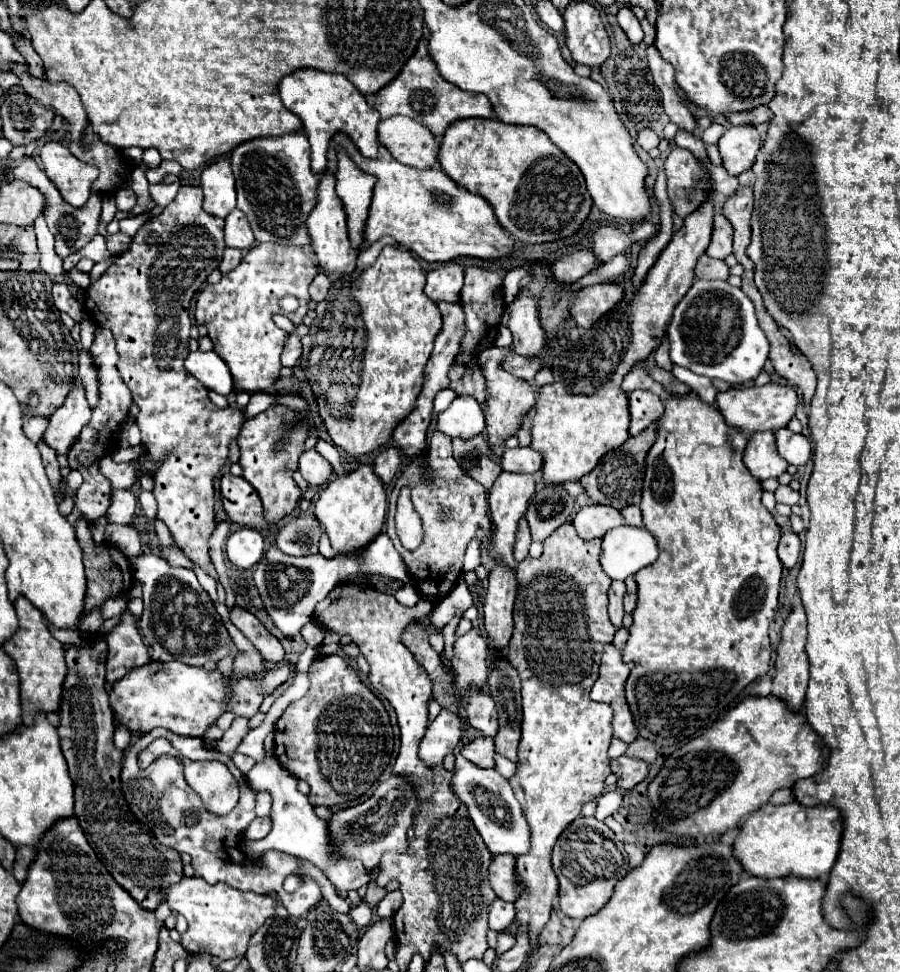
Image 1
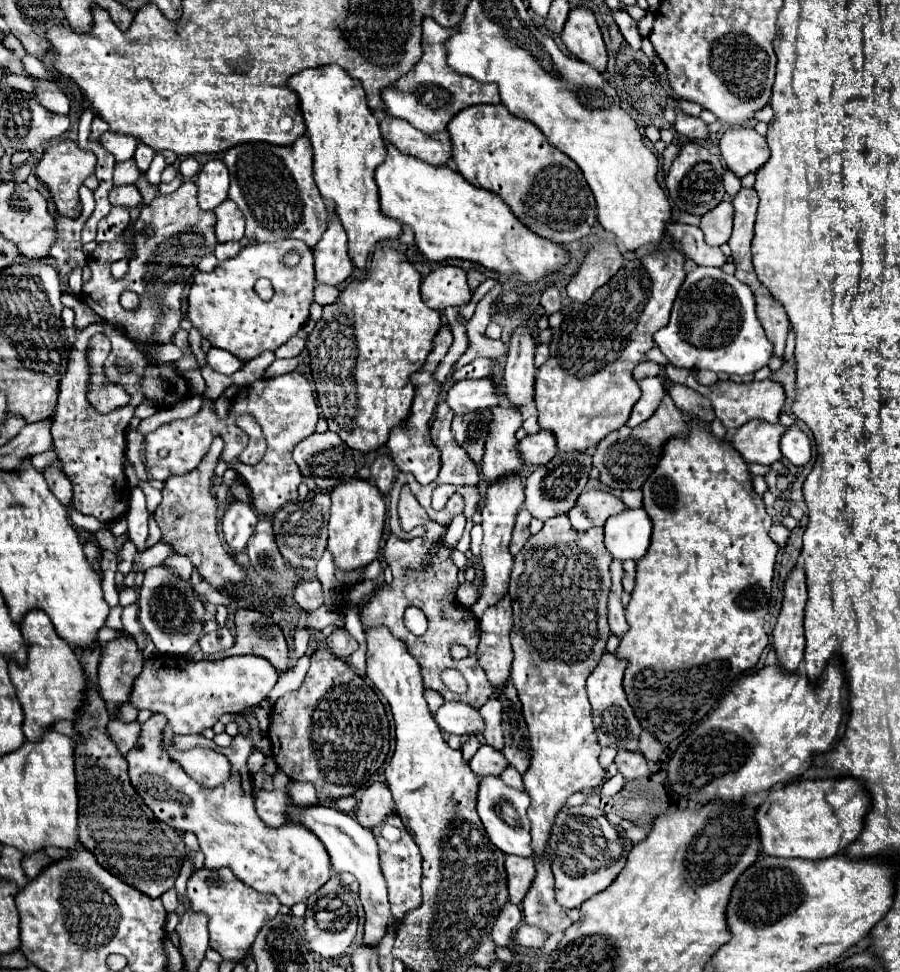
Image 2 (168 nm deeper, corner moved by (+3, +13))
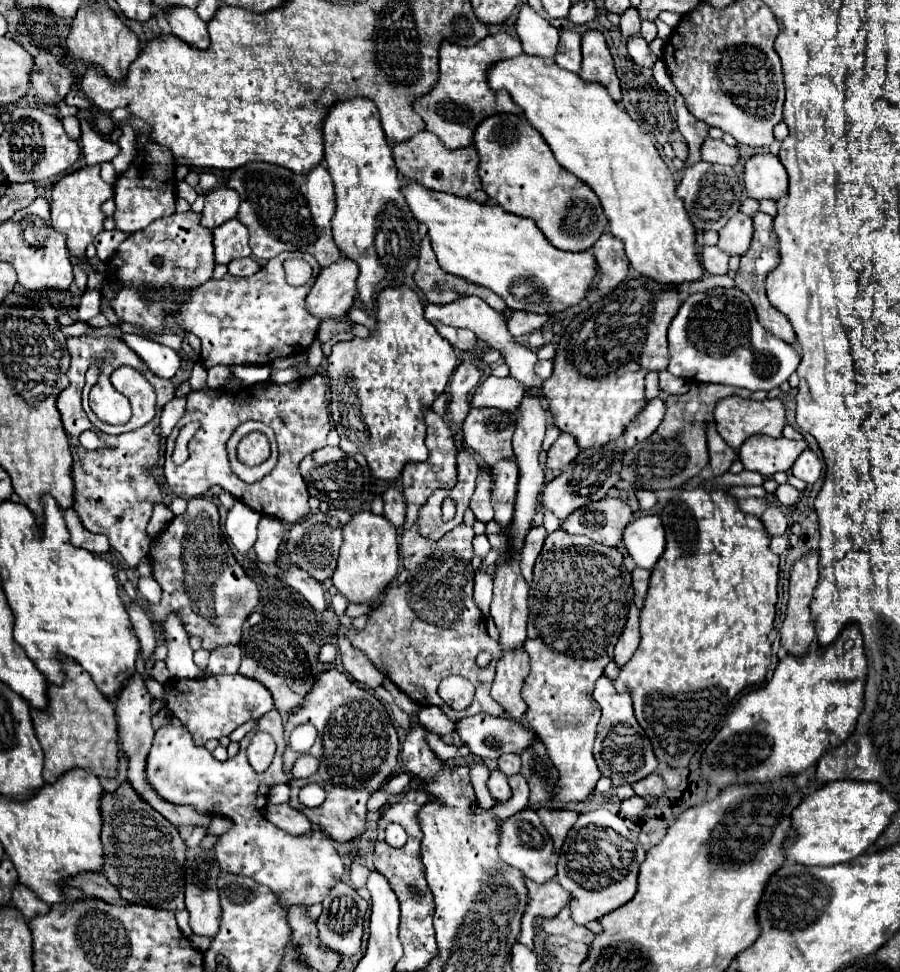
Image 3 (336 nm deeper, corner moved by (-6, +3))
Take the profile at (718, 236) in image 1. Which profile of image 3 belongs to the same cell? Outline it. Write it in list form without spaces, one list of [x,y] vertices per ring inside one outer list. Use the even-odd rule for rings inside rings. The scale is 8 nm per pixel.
[[[736,212],[730,222],[718,232],[720,240],[718,240],[718,248],[728,252],[728,254],[744,254],[750,248],[750,240],[752,240],[752,218],[746,216],[744,212]]]

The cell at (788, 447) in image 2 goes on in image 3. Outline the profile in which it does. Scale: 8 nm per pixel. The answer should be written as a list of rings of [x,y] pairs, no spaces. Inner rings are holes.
[[[810,448],[806,452],[802,452],[792,466],[792,474],[796,478],[804,480],[806,484],[814,484],[820,478],[820,472],[822,472],[822,464]]]

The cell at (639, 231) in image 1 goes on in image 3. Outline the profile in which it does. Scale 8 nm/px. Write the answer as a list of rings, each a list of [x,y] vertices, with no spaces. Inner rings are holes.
[[[704,246],[700,252],[702,268],[708,274],[726,274],[728,272],[728,254],[716,246]]]

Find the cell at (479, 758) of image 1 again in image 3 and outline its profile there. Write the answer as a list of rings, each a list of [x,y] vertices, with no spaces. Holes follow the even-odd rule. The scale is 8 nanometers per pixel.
[[[492,770],[488,778],[488,790],[498,802],[506,802],[512,796],[512,790],[508,786],[508,776],[502,774],[500,770]]]

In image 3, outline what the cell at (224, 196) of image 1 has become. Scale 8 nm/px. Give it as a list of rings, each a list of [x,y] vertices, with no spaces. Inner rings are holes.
[[[226,186],[218,188],[218,190],[212,190],[210,194],[206,194],[200,224],[204,228],[212,230],[212,228],[236,218],[238,206],[240,206],[240,196],[234,190],[226,188]]]

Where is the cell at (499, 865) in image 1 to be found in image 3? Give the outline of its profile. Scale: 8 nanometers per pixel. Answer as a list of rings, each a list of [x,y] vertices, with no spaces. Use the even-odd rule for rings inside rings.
[[[526,880],[528,888],[528,906],[522,918],[522,932],[520,942],[528,944],[528,948],[534,949],[534,918],[552,918],[558,916],[558,912],[570,902],[568,892],[554,880],[546,884],[536,884],[532,880]]]

